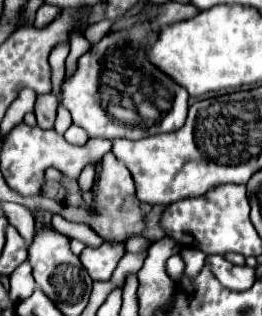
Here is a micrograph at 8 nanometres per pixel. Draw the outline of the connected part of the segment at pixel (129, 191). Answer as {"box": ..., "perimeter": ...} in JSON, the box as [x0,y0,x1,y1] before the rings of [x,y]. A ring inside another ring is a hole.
{"box":[61,153,143,241],"perimeter":[[[105,153],[105,157],[101,159],[101,165],[103,165],[103,171],[97,177],[95,185],[91,187],[91,193],[97,201],[95,213],[91,213],[89,209],[81,209],[81,207],[67,207],[67,209],[61,211],[61,215],[69,221],[89,225],[105,241],[127,241],[127,237],[133,235],[133,233],[141,235],[141,231],[143,231],[143,211],[139,209],[139,201],[135,197],[135,183],[131,179],[129,169],[113,153]]]}

